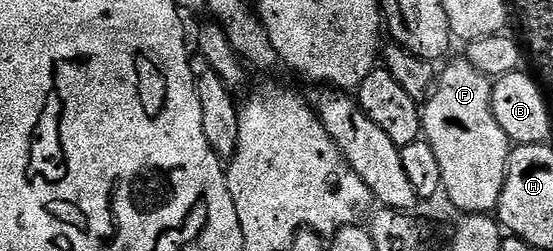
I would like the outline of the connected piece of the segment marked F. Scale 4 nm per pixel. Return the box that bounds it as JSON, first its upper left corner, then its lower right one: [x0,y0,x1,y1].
[422,58,511,214]

